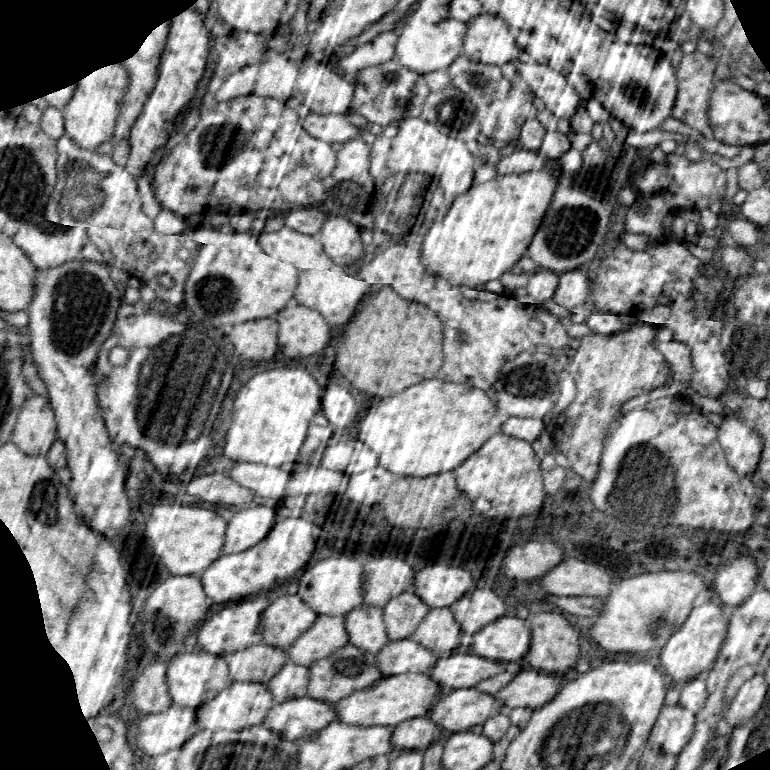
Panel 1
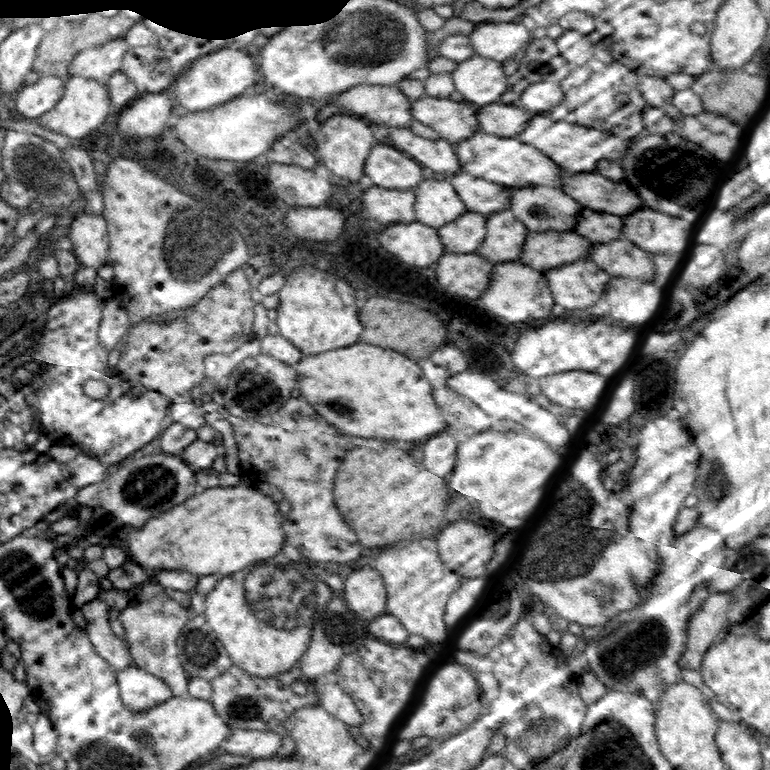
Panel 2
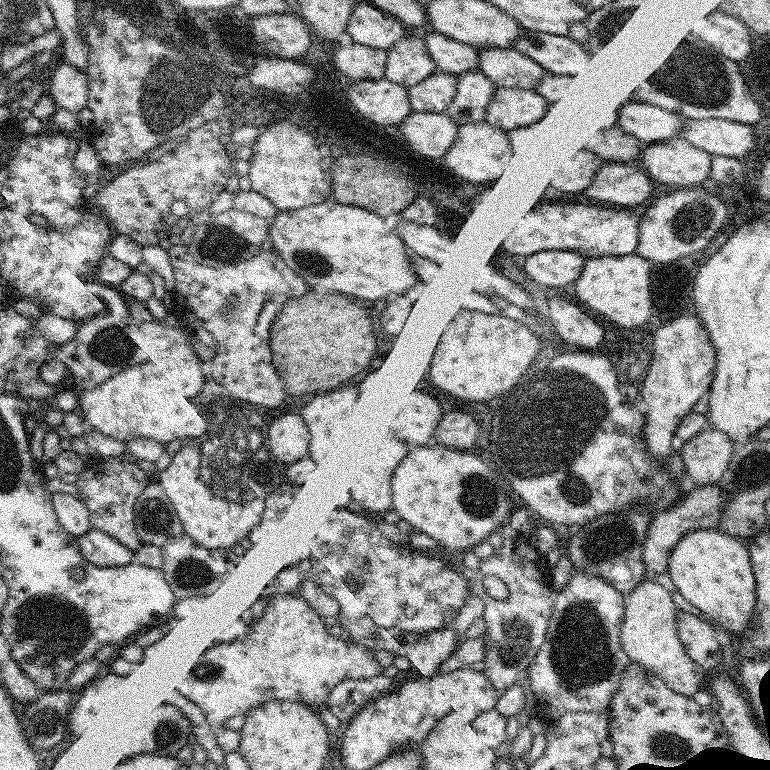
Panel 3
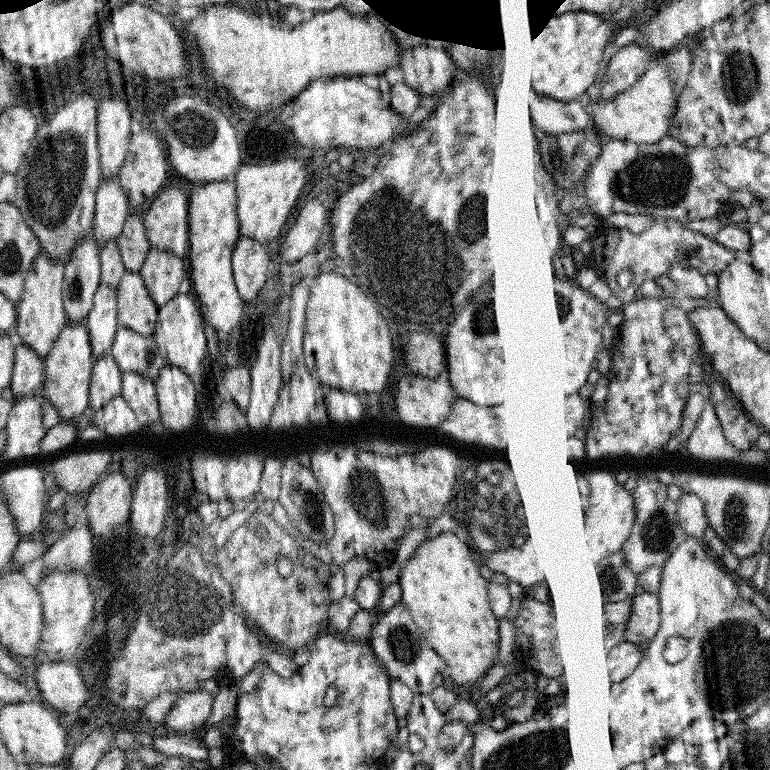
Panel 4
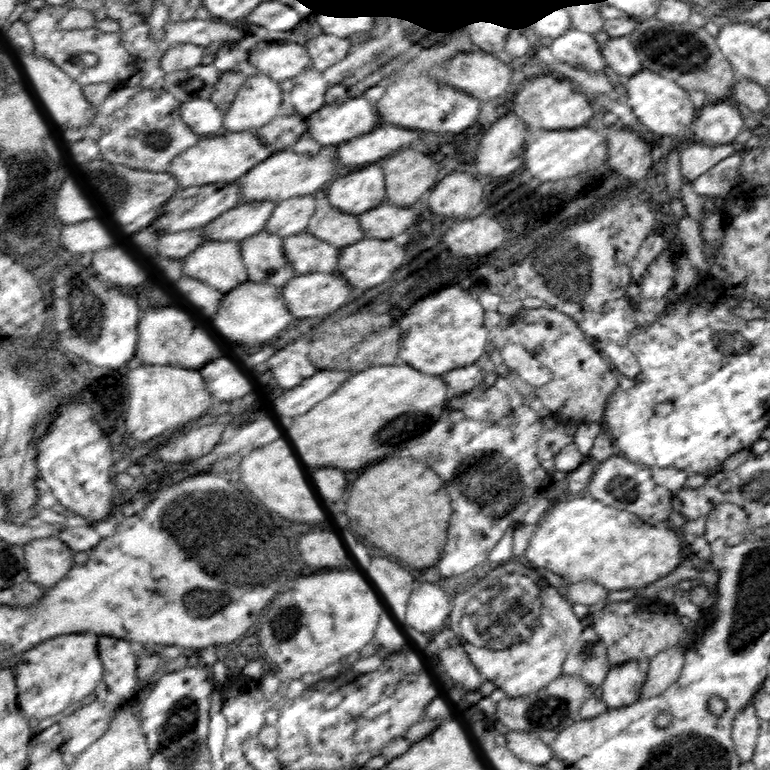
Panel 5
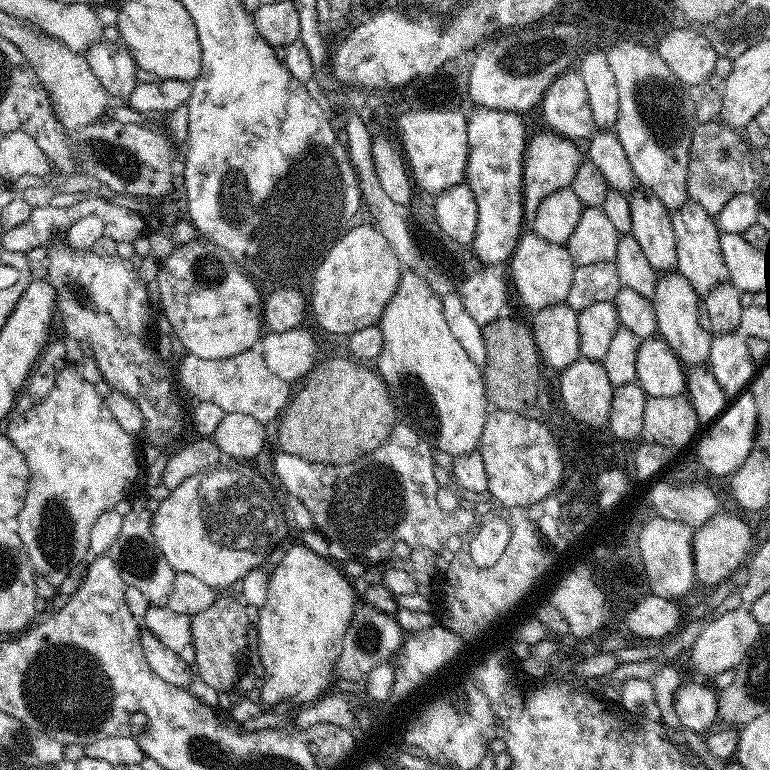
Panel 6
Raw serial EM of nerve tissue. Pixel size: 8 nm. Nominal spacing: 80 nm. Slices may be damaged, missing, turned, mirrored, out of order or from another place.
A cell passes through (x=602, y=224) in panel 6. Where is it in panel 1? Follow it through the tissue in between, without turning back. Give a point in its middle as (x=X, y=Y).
(x=326, y=634)

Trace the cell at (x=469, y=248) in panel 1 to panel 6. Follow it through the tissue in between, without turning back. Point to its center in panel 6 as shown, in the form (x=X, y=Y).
(x=309, y=601)

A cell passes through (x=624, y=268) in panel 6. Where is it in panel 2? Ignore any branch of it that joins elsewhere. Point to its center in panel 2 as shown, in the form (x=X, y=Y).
(x=540, y=209)

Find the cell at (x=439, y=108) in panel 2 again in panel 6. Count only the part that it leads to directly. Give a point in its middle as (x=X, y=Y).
(x=730, y=361)

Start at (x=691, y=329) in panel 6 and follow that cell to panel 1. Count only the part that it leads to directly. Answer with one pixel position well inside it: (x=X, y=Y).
(x=389, y=700)

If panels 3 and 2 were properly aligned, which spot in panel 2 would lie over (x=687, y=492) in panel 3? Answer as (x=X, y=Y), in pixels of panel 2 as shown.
(x=713, y=595)

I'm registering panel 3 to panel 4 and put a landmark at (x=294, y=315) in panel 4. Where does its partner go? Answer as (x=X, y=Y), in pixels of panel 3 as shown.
(x=500, y=308)

